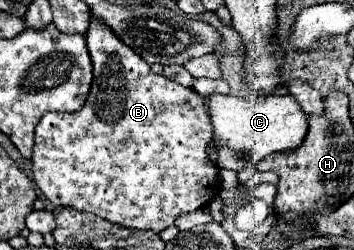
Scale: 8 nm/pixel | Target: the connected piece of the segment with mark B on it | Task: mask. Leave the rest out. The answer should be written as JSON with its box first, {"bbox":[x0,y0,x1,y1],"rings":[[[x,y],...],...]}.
{"bbox":[31,20,221,234],"rings":[[[91,20],[87,48],[93,64],[93,84],[87,102],[79,112],[49,112],[39,120],[31,156],[33,182],[53,206],[71,206],[131,230],[153,230],[161,234],[181,214],[209,206],[221,192],[219,168],[207,154],[209,142],[213,140],[209,112],[193,88],[153,74],[149,64],[99,20]]]}

